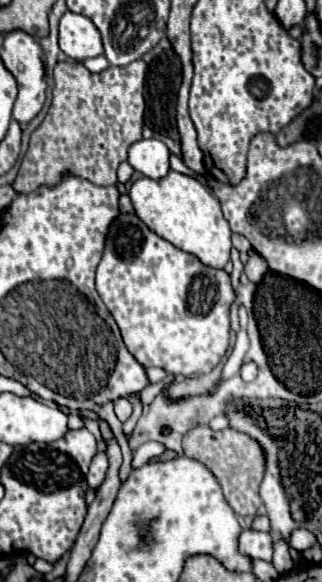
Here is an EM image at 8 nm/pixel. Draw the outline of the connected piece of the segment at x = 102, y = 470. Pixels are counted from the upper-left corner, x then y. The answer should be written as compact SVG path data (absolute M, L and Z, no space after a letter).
M97 451L97 455L93 457L91 465L89 465L89 473L87 473L87 483L91 489L97 489L107 475L109 469L109 461L107 461L107 453L105 451Z

